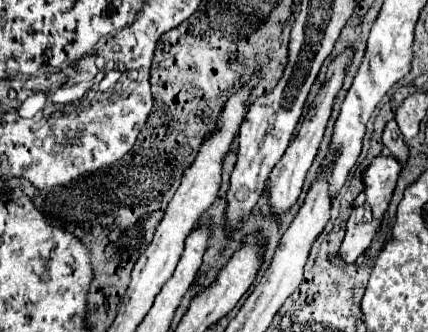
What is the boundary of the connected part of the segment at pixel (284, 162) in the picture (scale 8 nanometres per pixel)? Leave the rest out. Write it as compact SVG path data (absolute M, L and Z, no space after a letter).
M347 49L345 53L341 53L331 65L329 65L329 71L327 71L327 79L319 91L319 95L315 97L315 101L311 103L309 107L309 113L305 115L303 119L303 125L297 133L297 137L291 141L291 145L287 147L287 151L283 153L283 157L279 159L279 163L273 167L271 175L269 175L269 201L271 201L271 207L275 209L275 213L283 213L287 211L291 205L295 205L299 193L301 193L301 187L303 187L303 179L317 155L317 149L319 149L319 143L323 139L323 131L325 131L325 125L329 121L329 115L331 115L331 107L333 107L333 101L335 101L335 95L343 83L343 77L345 77L345 69L349 65L353 57L353 51Z

